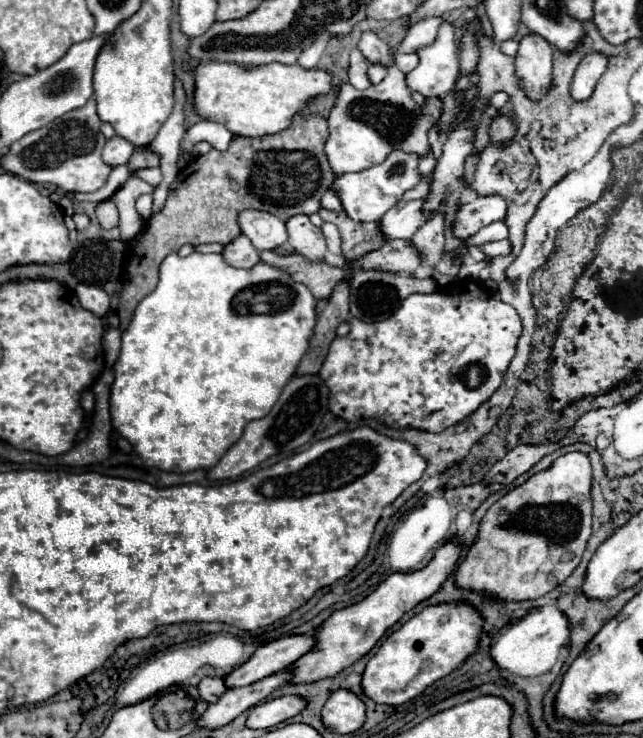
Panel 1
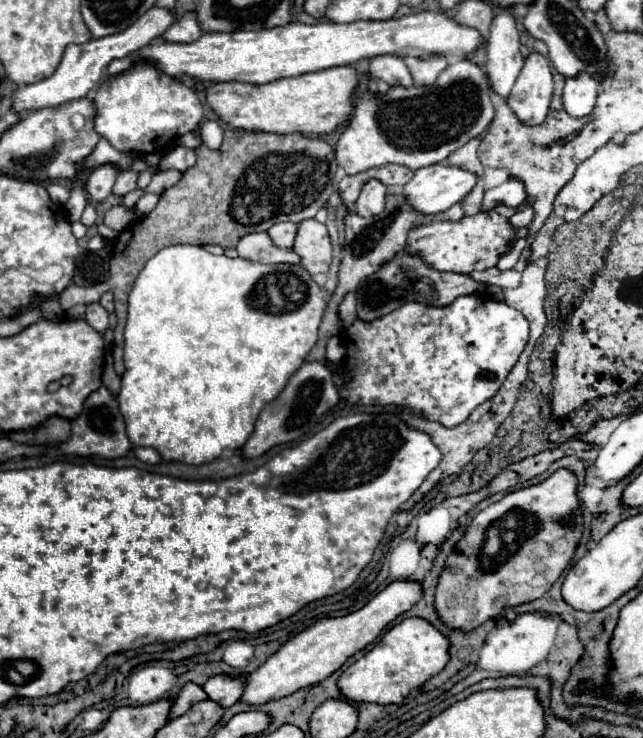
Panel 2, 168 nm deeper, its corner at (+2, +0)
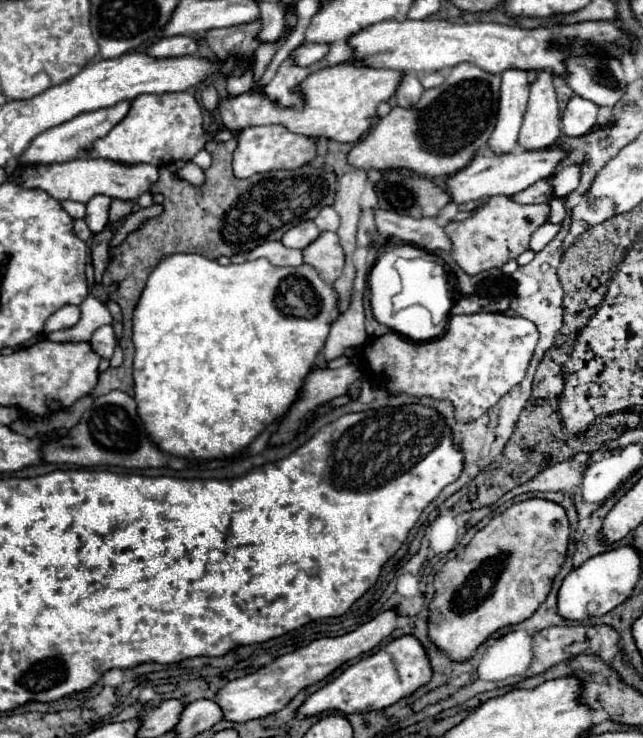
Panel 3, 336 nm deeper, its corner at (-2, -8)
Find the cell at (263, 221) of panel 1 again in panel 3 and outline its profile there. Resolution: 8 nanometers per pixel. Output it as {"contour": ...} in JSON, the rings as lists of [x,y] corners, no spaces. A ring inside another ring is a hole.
{"contour":[[[309,220],[309,222],[303,222],[299,226],[293,226],[291,230],[287,230],[281,238],[281,242],[287,246],[287,248],[299,248],[303,250],[305,246],[309,246],[315,238],[319,236],[319,228]]]}

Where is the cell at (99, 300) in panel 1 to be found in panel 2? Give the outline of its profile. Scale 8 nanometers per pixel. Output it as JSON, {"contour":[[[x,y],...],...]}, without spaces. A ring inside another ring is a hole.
{"contour":[[[89,304],[87,306],[87,324],[89,326],[93,326],[99,334],[103,334],[105,330],[107,330],[107,326],[109,326],[109,320],[107,320],[107,312],[105,312],[105,308],[101,306],[101,304]]]}

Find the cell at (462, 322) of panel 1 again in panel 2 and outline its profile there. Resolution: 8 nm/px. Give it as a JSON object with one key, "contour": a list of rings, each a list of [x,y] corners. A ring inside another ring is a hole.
{"contour":[[[469,294],[457,298],[445,308],[423,306],[409,300],[391,314],[373,322],[357,320],[345,336],[347,368],[351,370],[353,378],[345,382],[335,374],[335,382],[345,400],[353,404],[409,406],[423,412],[429,420],[437,420],[451,428],[465,422],[479,404],[495,396],[529,340],[529,322],[519,310],[507,306],[505,302],[485,300],[479,294]]]}

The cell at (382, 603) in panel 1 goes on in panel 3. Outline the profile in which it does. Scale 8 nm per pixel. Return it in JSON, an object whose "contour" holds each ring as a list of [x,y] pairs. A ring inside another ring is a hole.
{"contour":[[[391,608],[391,610],[381,612],[373,620],[365,622],[363,626],[359,626],[353,632],[347,632],[347,634],[335,636],[335,638],[333,636],[317,638],[303,648],[297,648],[289,654],[275,658],[269,666],[263,666],[253,674],[227,682],[219,690],[215,702],[223,708],[225,720],[231,720],[231,722],[247,722],[253,718],[263,718],[263,716],[275,714],[275,712],[283,710],[303,688],[325,680],[329,674],[333,674],[345,662],[355,660],[363,652],[373,650],[383,638],[387,638],[397,628],[397,620],[399,620],[399,610]]]}

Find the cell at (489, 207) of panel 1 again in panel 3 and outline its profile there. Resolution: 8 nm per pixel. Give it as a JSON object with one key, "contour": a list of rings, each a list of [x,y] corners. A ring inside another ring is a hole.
{"contour":[[[539,180],[533,186],[521,190],[519,194],[511,196],[519,204],[539,204],[539,202],[549,202],[551,200],[551,186],[547,180]]]}

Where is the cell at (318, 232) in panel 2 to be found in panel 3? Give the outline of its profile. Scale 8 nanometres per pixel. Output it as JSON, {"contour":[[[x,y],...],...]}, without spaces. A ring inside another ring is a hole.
{"contour":[[[321,232],[317,240],[313,240],[305,250],[303,258],[309,266],[317,270],[317,274],[327,282],[333,284],[341,270],[343,270],[343,250],[335,232]]]}

